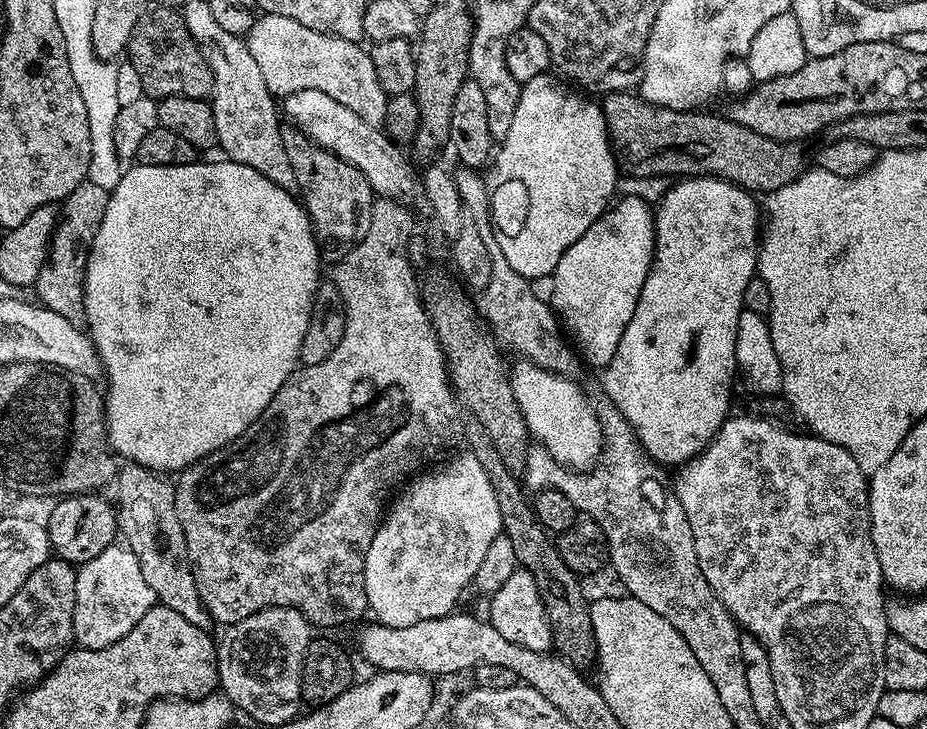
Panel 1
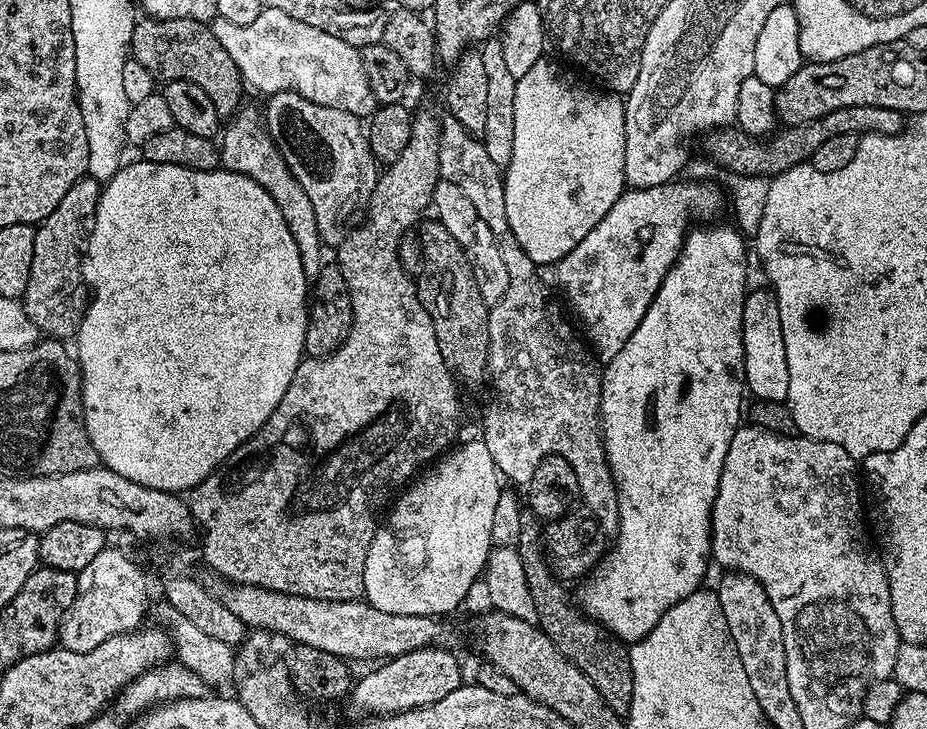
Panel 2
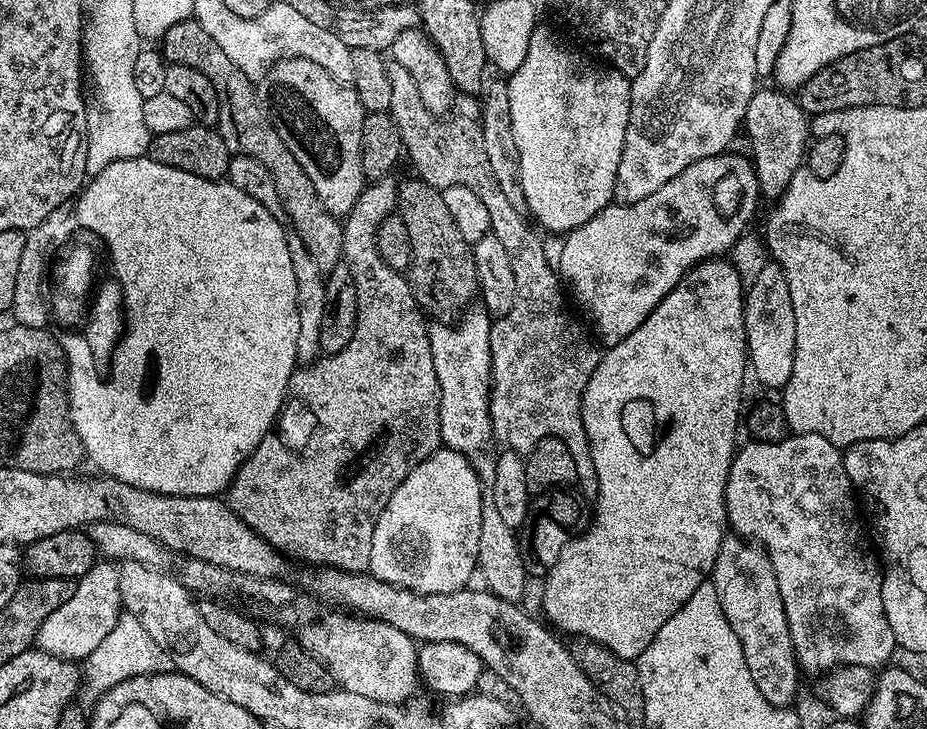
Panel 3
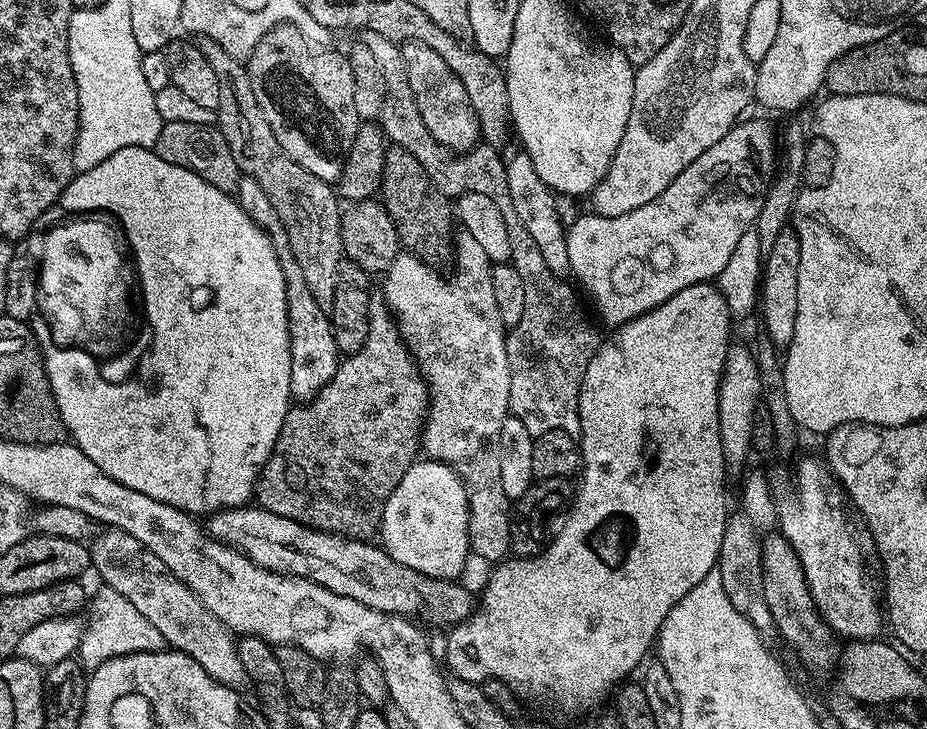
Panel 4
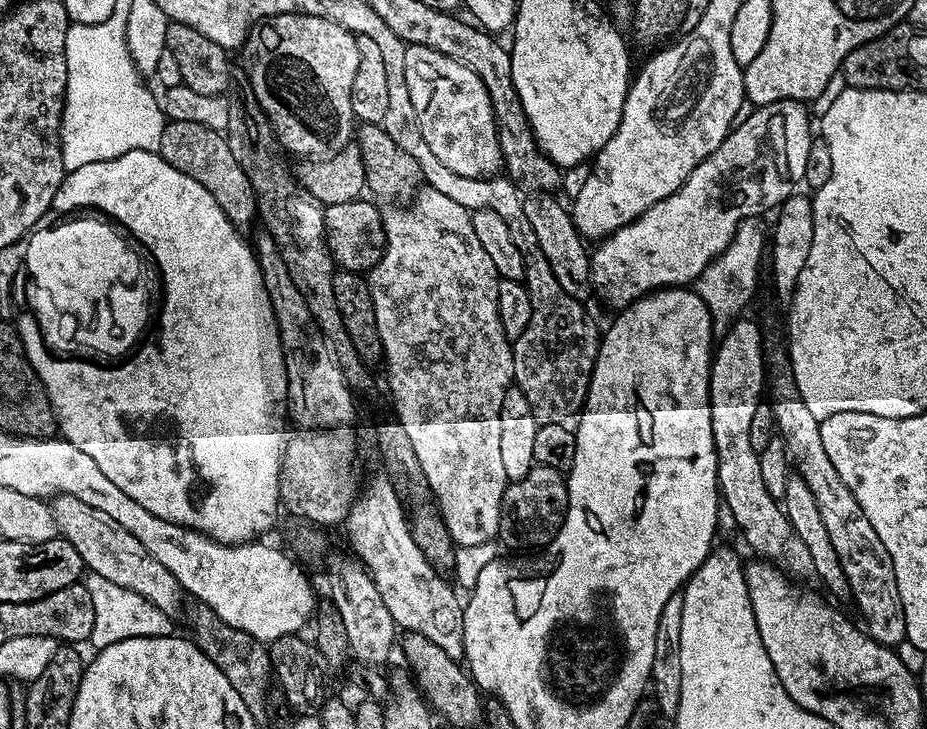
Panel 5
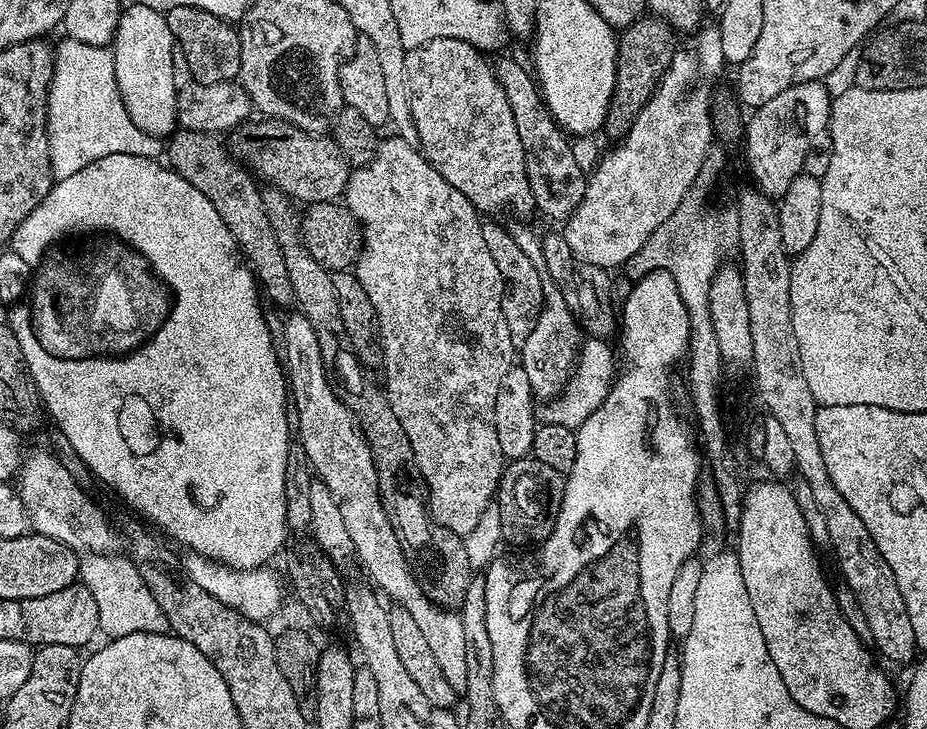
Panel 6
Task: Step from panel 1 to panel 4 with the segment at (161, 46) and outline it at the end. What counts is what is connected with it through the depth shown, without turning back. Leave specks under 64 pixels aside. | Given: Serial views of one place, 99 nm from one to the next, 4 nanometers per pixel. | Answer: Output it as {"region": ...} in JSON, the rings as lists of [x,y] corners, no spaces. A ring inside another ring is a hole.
{"region":[[[201,39],[199,46],[218,77],[218,106],[214,110],[214,120],[226,138],[226,146],[230,146],[230,154],[234,154],[234,162],[238,162],[243,175],[259,182],[270,198],[278,218],[282,218],[290,250],[294,250],[294,258],[306,277],[310,294],[314,294],[318,306],[331,309],[334,290],[338,286],[338,266],[345,259],[340,229],[342,207],[333,185],[322,178],[314,178],[310,170],[298,166],[298,162],[282,150],[270,122],[266,122],[266,114],[262,114],[262,106],[258,106],[258,98],[254,98],[252,74],[247,67],[226,54],[218,42]]]}

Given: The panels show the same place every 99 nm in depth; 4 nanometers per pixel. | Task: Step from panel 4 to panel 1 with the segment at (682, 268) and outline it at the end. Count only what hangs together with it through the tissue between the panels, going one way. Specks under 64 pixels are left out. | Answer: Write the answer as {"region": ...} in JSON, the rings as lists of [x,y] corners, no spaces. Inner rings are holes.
{"region":[[[621,195],[596,219],[594,226],[562,254],[550,277],[550,303],[567,335],[574,341],[583,363],[585,360],[590,367],[603,370],[608,367],[610,358],[614,358],[618,342],[622,342],[622,334],[638,304],[638,294],[655,250],[653,205],[641,196]]]}

